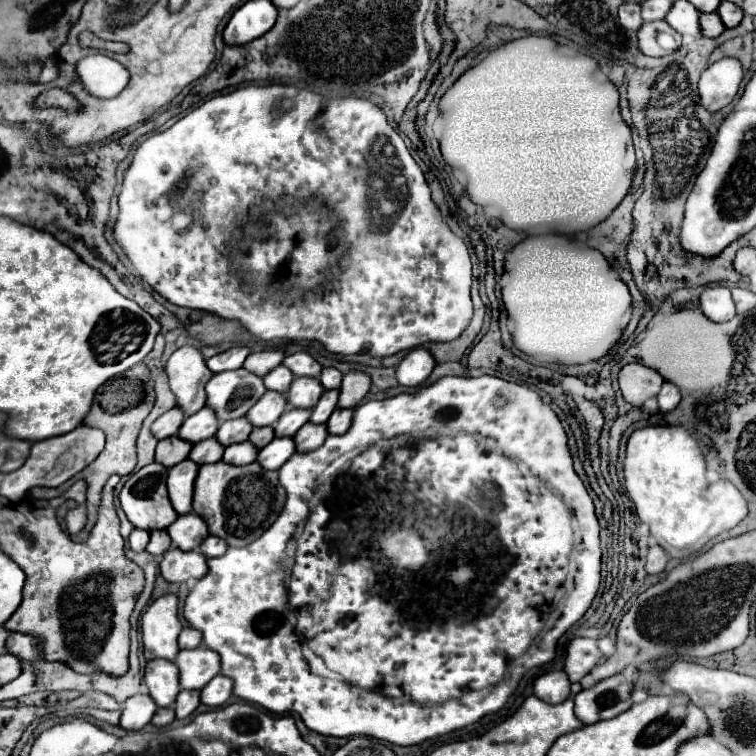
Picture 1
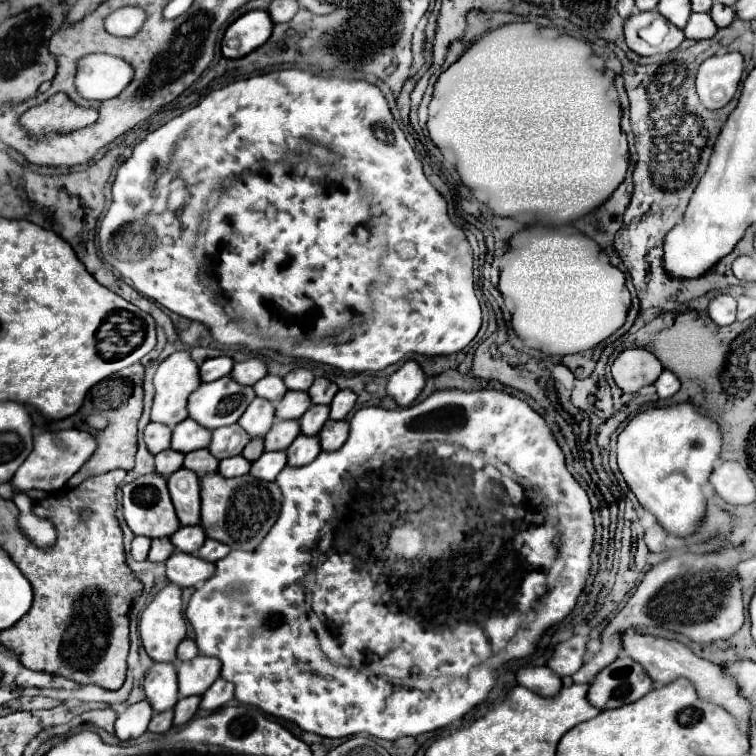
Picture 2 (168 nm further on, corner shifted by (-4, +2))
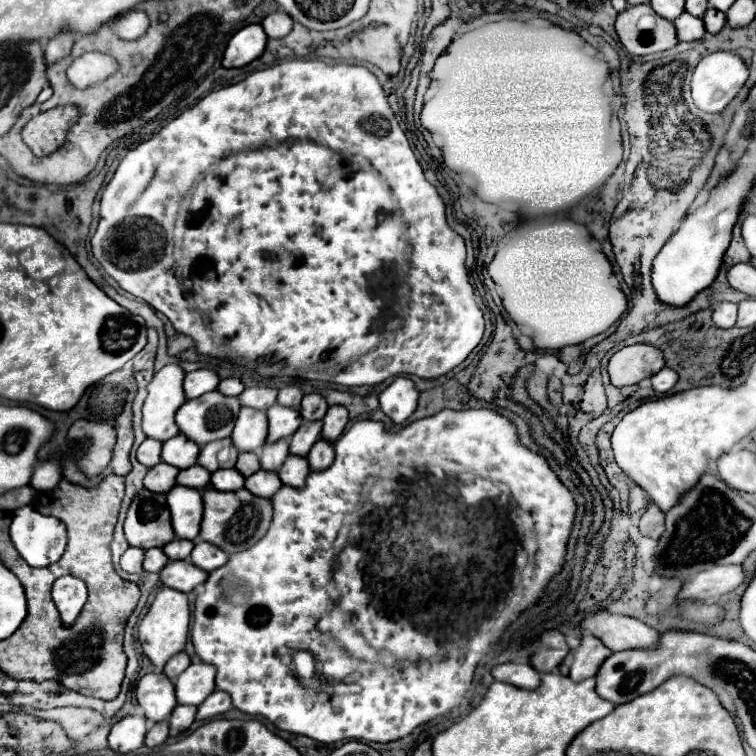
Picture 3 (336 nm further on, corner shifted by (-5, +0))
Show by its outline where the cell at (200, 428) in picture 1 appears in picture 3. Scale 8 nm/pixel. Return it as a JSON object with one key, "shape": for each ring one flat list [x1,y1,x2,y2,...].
{"shape":[[178,433,176,437,164,441,162,447,162,459,178,469,188,469,196,463,200,453,200,445,190,441,184,433]]}

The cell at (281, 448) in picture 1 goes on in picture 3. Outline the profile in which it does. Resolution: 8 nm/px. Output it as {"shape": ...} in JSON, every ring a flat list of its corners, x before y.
{"shape":[[256,471,252,473,248,479,246,479,246,485,244,485,248,491,252,491,254,495,260,495,260,497,272,497,280,487,282,487,282,481,278,477,276,471]]}

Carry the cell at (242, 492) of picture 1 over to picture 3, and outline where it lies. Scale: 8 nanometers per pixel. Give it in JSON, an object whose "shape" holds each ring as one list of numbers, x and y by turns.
{"shape":[[208,487,202,491,202,499,204,499,204,519,200,539,220,547,226,553,238,553,250,549,266,535,270,527,272,501,252,495,244,487,240,491,218,491,214,487]]}

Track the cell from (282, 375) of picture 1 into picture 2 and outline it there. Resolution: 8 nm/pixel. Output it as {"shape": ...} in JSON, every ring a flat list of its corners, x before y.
{"shape":[[265,375,253,387,255,387,257,397,273,401,273,403,279,403,283,399,283,395,287,393,287,387,283,385,283,379,275,377,275,375]]}

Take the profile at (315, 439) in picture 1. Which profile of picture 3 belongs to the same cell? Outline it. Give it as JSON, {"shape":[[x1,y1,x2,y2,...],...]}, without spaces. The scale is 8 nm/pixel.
{"shape":[[288,455,284,465,280,467,280,479,284,485,292,485,292,487,302,487,304,479,310,473,310,463,306,457,300,455]]}

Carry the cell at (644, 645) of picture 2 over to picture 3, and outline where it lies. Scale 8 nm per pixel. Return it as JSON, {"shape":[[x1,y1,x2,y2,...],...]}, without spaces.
{"shape":[[606,611,590,615,582,629,594,633,598,639,604,641,606,647,612,651,626,651,626,649,654,649,658,647,660,633,646,623,634,617,610,615]]}

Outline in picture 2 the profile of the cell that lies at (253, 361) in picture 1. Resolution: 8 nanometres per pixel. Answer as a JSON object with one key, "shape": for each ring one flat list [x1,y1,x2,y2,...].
{"shape":[[247,359,243,363,237,363,231,369,231,379,237,381,239,385,253,385,265,375,267,375,267,369,259,359]]}

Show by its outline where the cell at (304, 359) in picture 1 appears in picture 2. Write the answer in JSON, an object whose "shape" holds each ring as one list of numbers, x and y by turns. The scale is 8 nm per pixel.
{"shape":[[295,369,283,377,283,383,291,391,307,391,313,383,313,373,307,369]]}

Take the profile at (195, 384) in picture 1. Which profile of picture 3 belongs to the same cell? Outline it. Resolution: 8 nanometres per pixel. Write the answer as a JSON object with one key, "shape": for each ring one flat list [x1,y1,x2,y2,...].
{"shape":[[178,363,162,367,148,385,148,397,142,407,142,429,146,437,168,441,178,433,174,415,186,401,184,395,184,369]]}

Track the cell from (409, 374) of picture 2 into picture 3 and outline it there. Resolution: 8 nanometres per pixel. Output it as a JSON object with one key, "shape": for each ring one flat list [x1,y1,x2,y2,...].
{"shape":[[400,375,380,393,380,409,394,421,404,423,416,409,418,389,412,379]]}

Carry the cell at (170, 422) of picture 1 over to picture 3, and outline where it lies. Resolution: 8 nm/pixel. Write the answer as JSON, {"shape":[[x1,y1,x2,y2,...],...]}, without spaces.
{"shape":[[148,437,148,439,144,439,142,445,138,447,136,457,138,457,138,461,140,461,142,465,154,467,154,465,160,461,160,451,162,451,162,441]]}

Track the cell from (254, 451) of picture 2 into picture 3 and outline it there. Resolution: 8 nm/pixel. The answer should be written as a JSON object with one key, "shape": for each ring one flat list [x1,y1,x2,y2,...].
{"shape":[[240,453,236,467,240,469,240,473,244,477,248,477,248,475,252,475,252,473,256,473,260,469,260,461,258,461,256,453]]}

